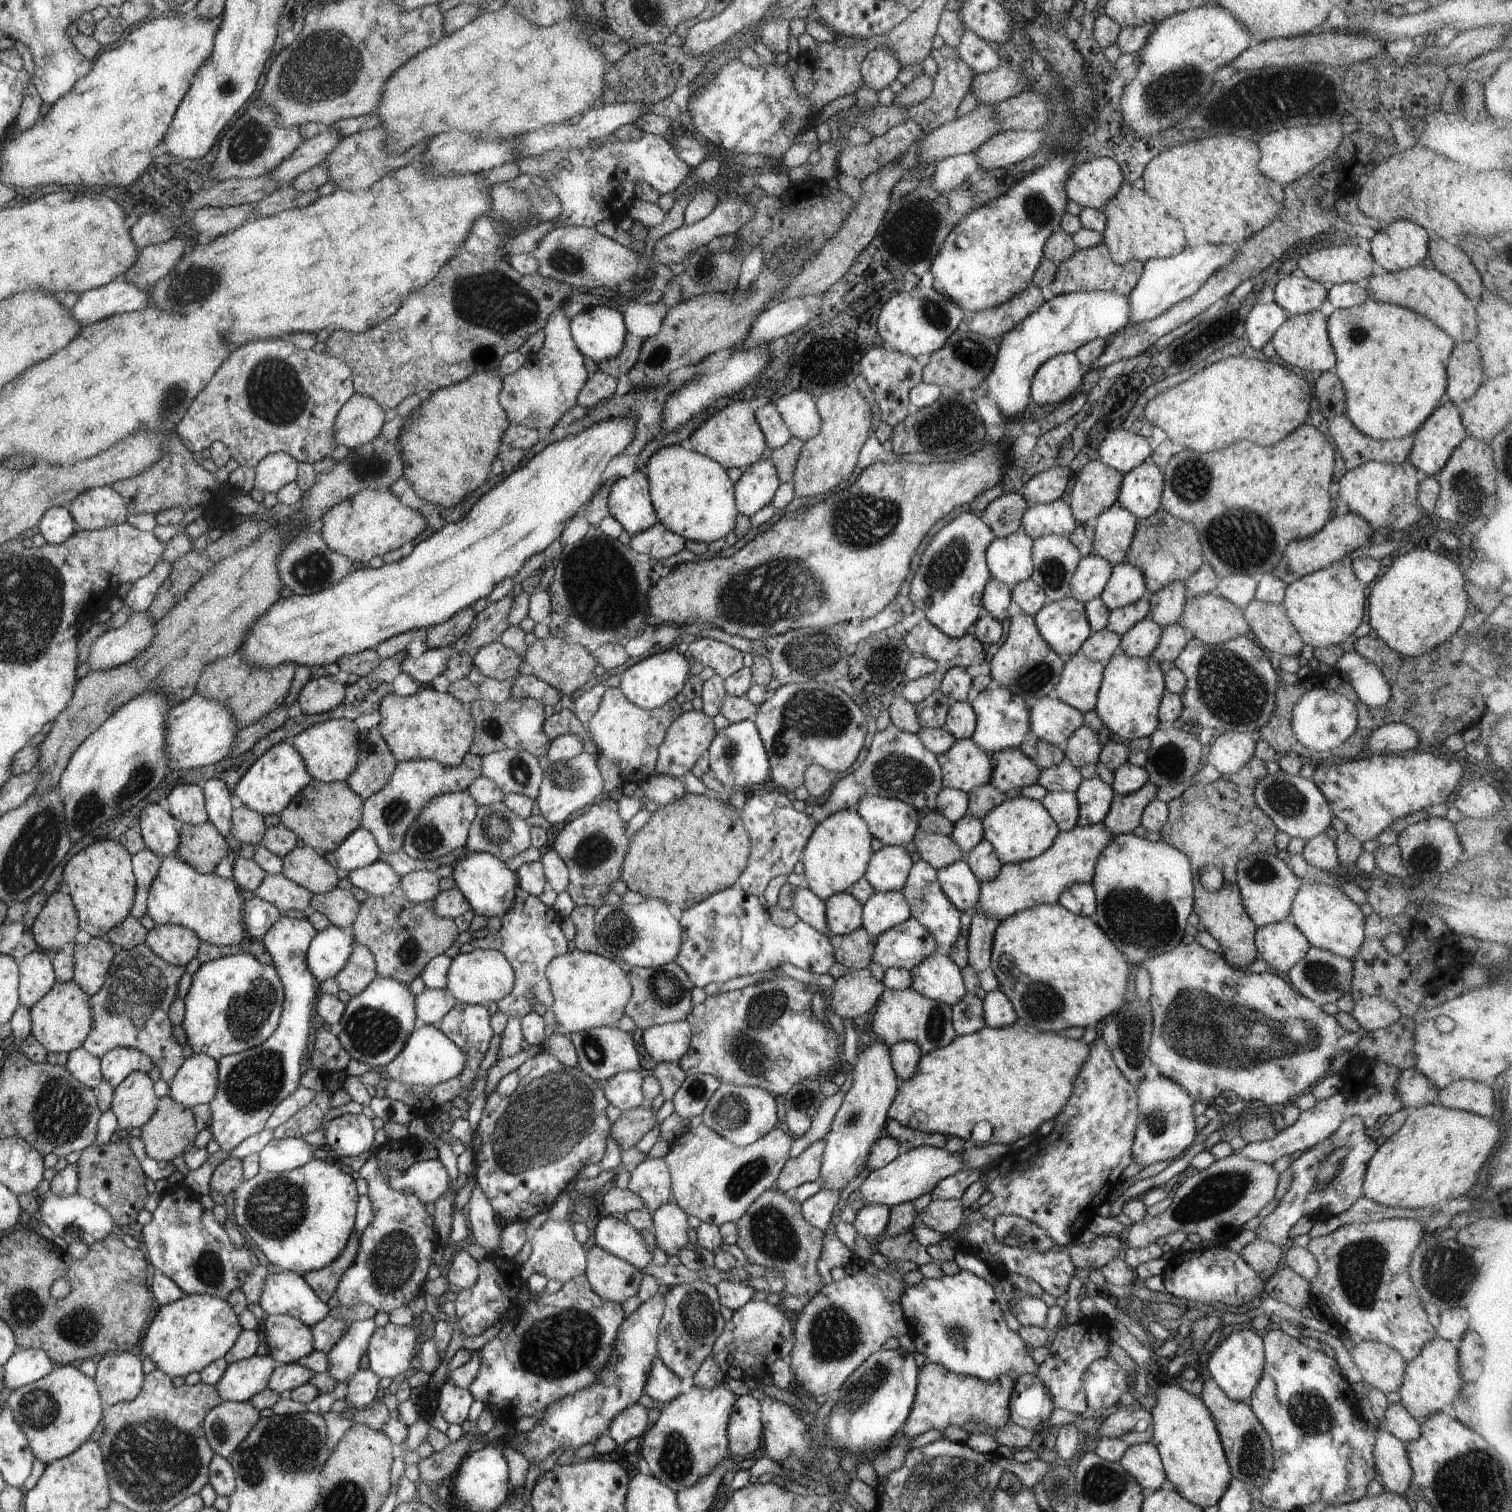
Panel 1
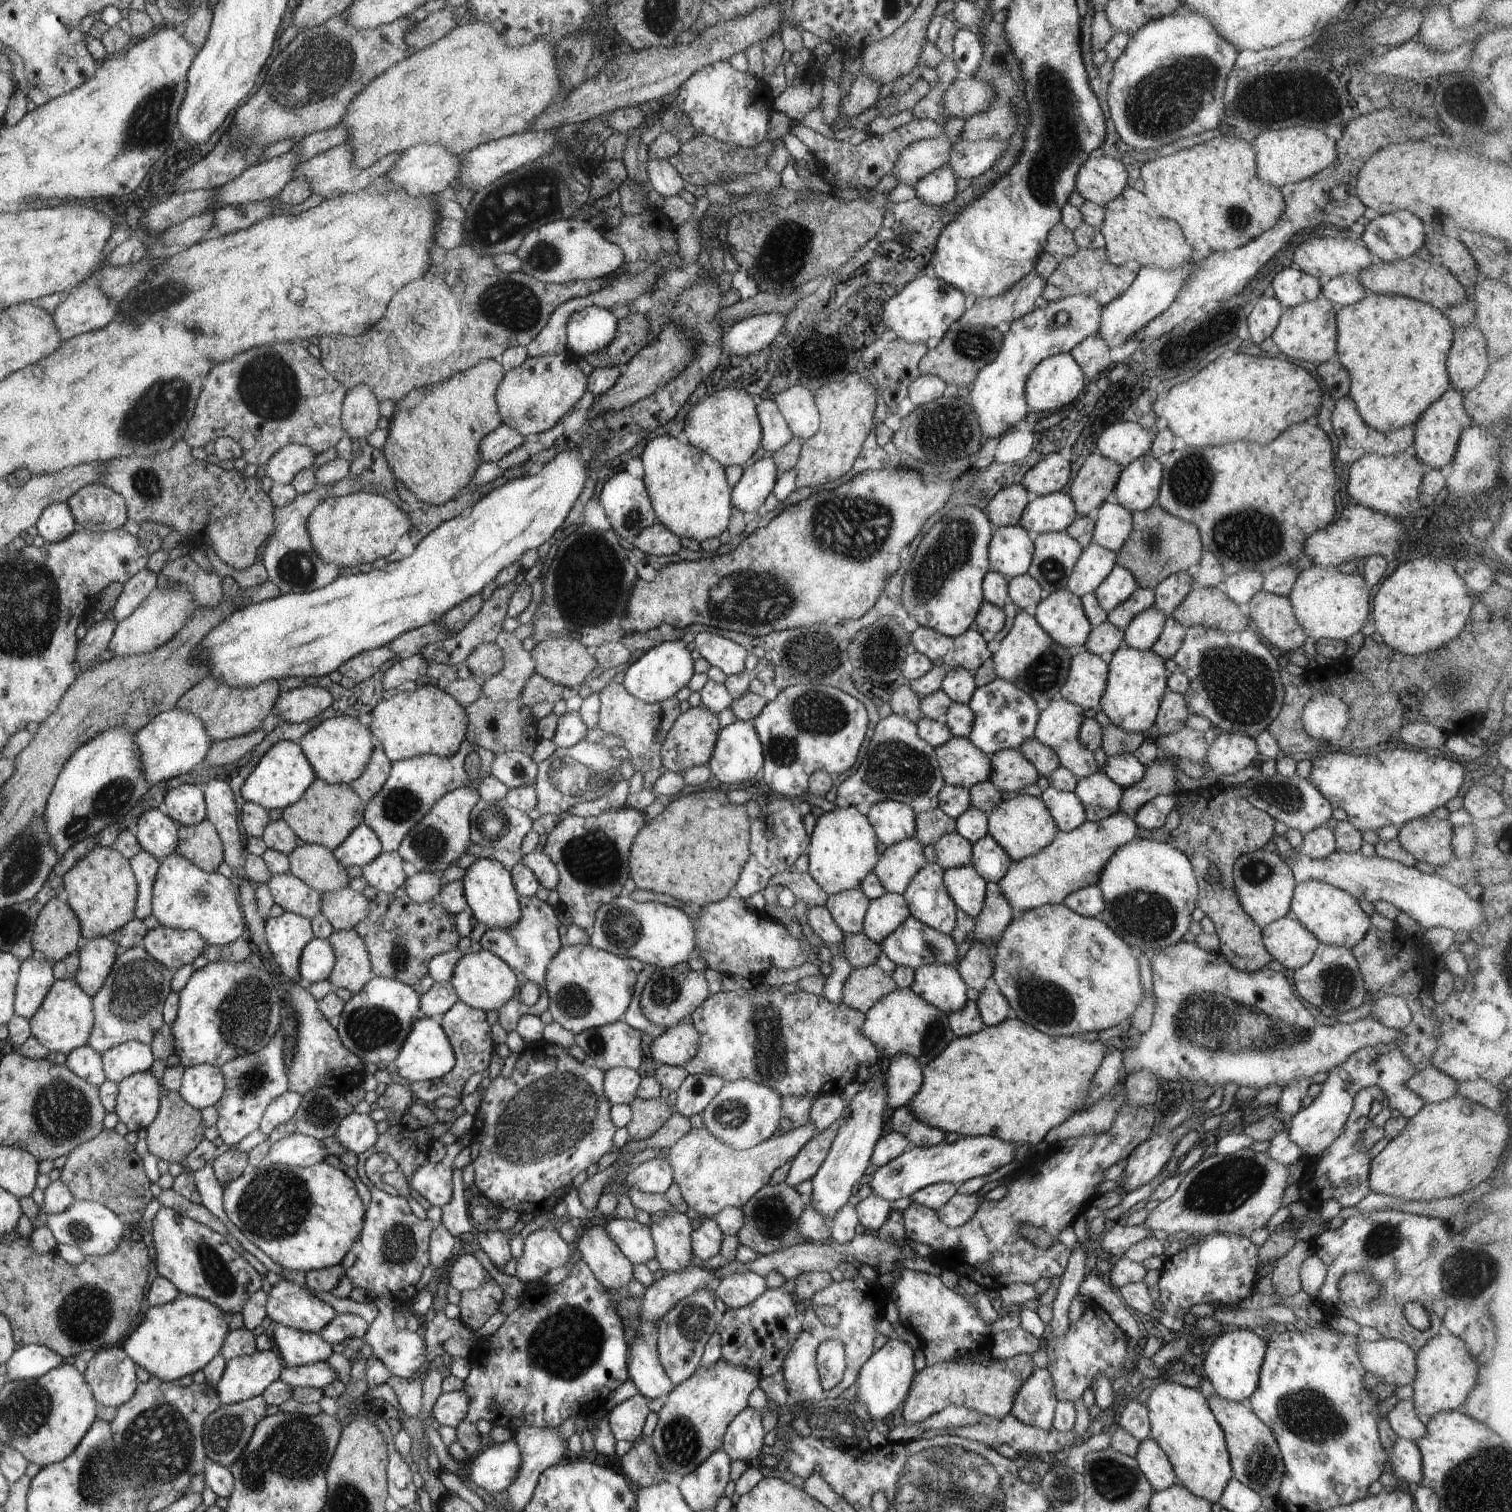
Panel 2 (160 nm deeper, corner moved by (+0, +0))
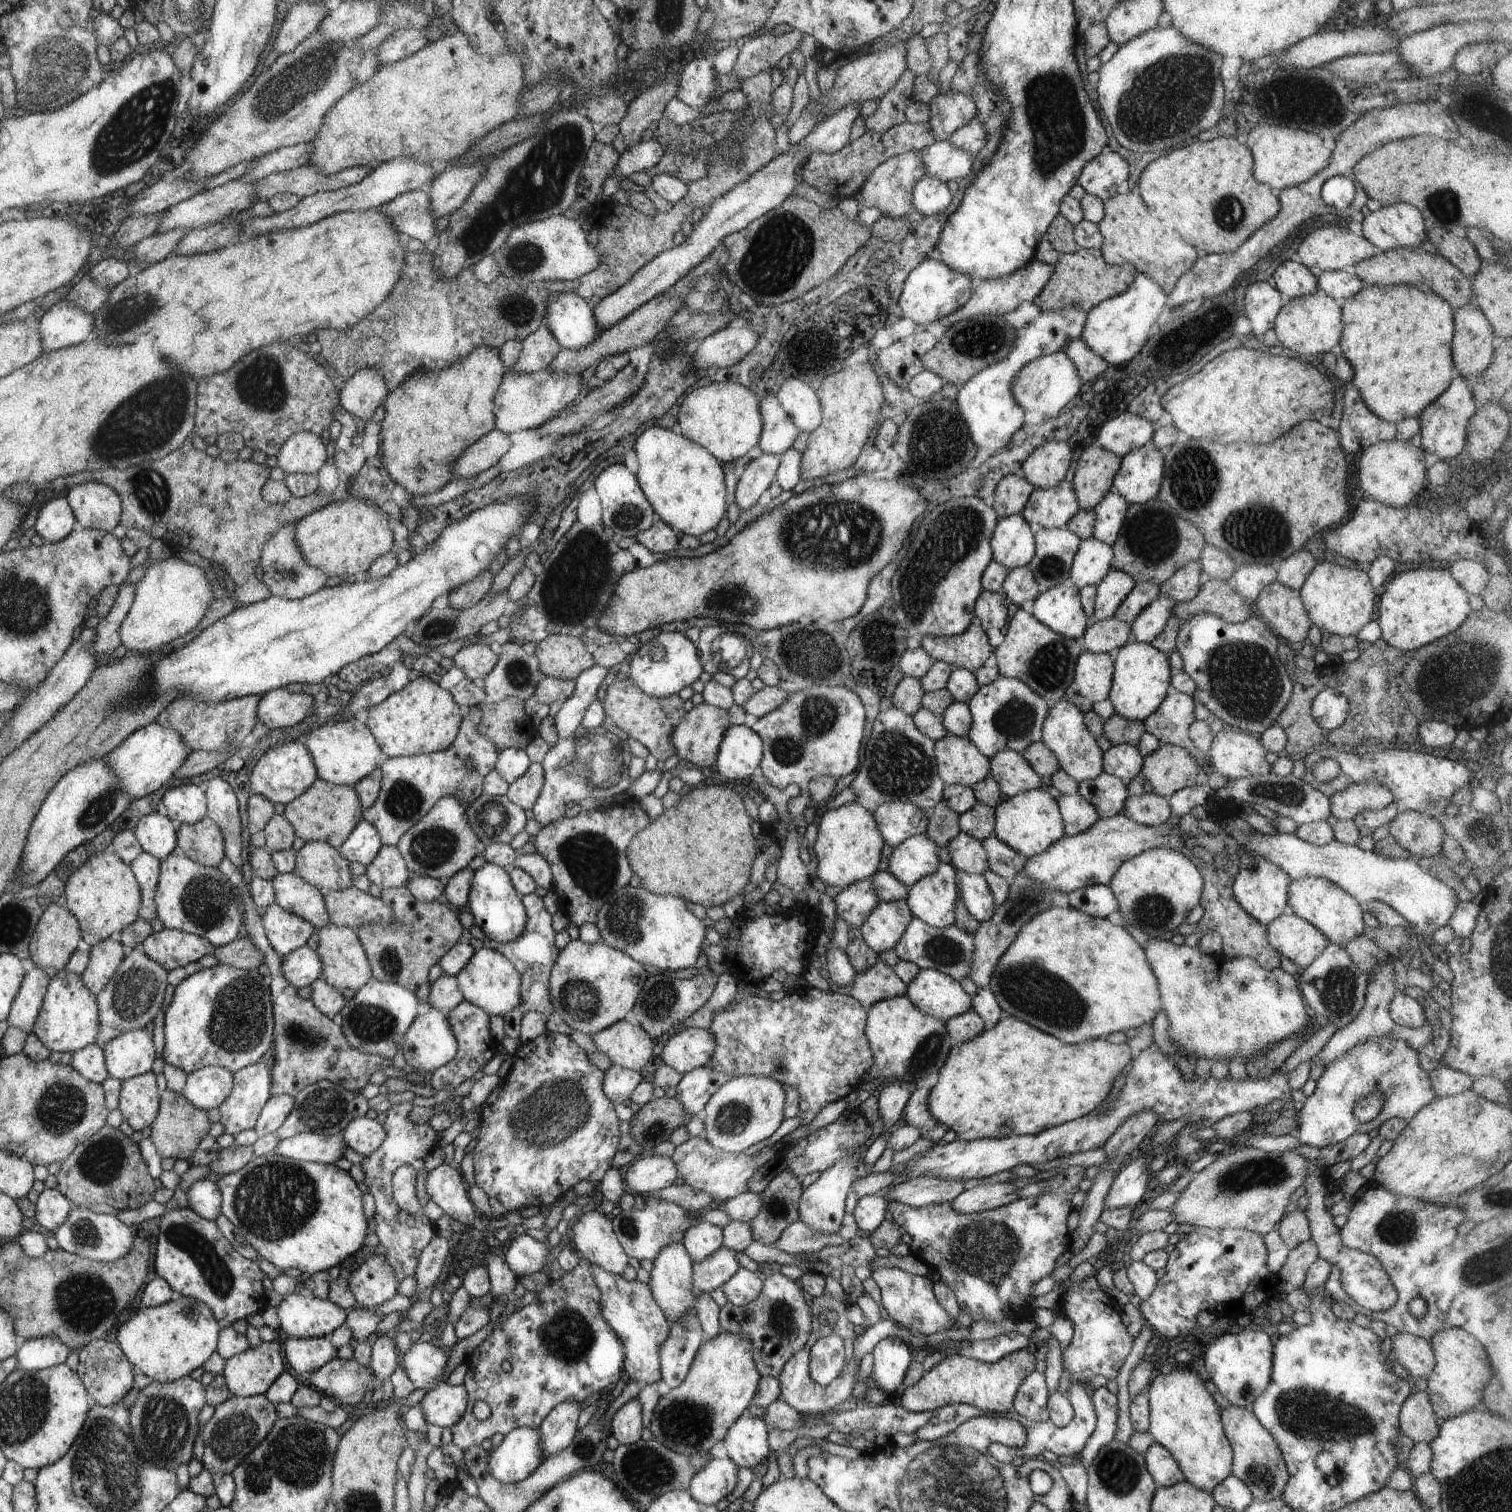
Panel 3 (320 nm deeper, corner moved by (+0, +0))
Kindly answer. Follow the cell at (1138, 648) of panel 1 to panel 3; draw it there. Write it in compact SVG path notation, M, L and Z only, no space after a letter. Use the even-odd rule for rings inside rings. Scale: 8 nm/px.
M1158 595L1158 598L1131 622L1132 640L1138 643L1151 643L1173 615L1172 609L1176 603L1169 596Z

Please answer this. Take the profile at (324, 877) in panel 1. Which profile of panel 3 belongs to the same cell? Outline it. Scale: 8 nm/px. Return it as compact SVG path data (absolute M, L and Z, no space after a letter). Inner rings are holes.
M327 842L300 843L295 851L295 873L313 884L323 895L352 887L348 861Z

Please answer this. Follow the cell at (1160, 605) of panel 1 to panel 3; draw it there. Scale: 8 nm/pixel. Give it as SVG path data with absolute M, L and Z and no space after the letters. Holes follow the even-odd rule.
M1200 560L1188 562L1168 580L1159 584L1160 595L1169 596L1176 602L1190 601L1196 598L1205 577Z

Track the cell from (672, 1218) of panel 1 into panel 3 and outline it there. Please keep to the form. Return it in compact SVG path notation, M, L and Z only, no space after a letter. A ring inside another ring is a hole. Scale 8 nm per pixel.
M674 1242L660 1251L660 1256L653 1260L649 1286L658 1306L676 1322L694 1310L694 1293L692 1288L692 1256L682 1242Z

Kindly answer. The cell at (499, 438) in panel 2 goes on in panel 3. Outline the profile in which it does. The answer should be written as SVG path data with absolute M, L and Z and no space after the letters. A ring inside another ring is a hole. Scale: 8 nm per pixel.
M491 430L485 437L480 438L472 446L465 450L453 466L453 480L466 480L475 477L482 471L494 466L512 446L509 435Z

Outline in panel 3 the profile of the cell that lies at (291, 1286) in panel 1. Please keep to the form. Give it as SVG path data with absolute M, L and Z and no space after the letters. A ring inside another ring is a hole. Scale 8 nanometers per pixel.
M294 1292L277 1307L281 1329L288 1337L309 1339L327 1337L348 1320L348 1311L330 1299L319 1299L306 1292Z

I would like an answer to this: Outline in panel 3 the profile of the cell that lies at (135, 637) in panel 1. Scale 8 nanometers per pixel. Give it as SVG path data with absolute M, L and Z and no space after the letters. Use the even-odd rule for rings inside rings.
M172 554L165 560L152 561L145 570L144 576L135 585L133 603L128 609L128 614L122 621L119 630L121 644L124 644L129 651L141 653L146 653L149 650L152 651L154 648L160 648L160 646L168 644L171 640L192 632L200 624L200 620L204 618L204 614L210 608L212 600L214 600L212 586L208 582L208 578L204 576L204 569L200 566L191 564Z

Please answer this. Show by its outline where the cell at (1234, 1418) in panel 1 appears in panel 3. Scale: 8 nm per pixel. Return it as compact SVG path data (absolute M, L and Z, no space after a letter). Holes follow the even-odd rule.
M1231 1405L1220 1409L1223 1429L1233 1450L1231 1474L1237 1476L1257 1501L1269 1501L1282 1496L1289 1479L1281 1450L1274 1437L1249 1408Z

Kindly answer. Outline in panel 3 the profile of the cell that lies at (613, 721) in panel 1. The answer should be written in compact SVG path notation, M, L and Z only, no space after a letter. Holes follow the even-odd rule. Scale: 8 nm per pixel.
M628 677L625 680L612 681L602 704L606 716L610 716L614 724L628 736L644 744L657 760L665 761L669 756L677 754L673 745L673 732L684 717L684 702L678 694L670 695L668 698L650 696Z

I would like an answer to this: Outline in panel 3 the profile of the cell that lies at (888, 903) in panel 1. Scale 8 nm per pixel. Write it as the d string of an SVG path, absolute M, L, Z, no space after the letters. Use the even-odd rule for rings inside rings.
M905 900L880 901L860 926L859 936L878 954L892 950L914 918Z

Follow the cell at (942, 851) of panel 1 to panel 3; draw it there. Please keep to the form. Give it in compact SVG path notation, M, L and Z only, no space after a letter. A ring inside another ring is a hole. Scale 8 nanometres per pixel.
M960 831L948 844L951 863L956 870L983 875L988 869L987 850L983 841Z

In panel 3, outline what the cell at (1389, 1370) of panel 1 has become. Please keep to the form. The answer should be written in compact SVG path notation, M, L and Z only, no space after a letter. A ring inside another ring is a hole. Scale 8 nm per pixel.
M1412 1333L1393 1336L1389 1360L1394 1367L1402 1365L1415 1380L1427 1377L1435 1367L1435 1354L1431 1341Z

